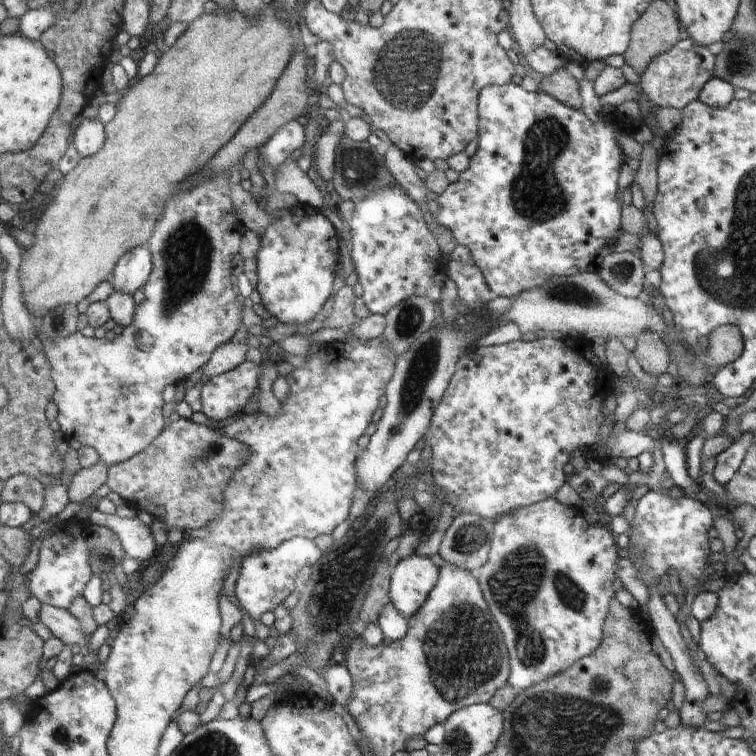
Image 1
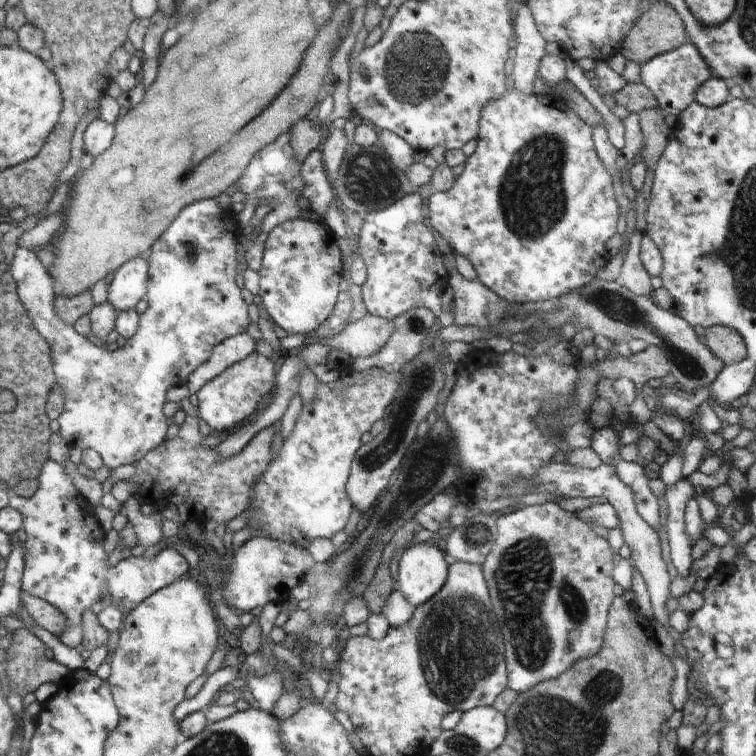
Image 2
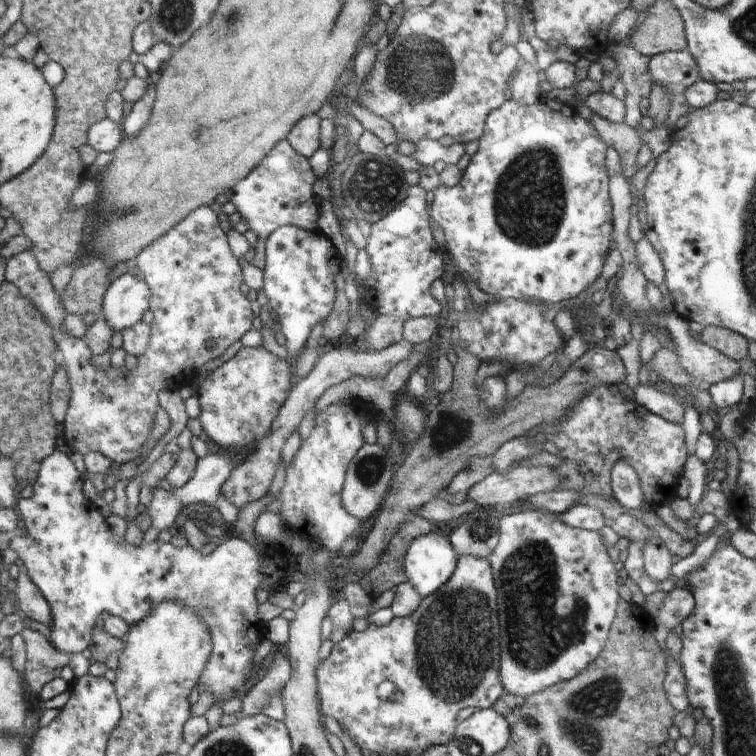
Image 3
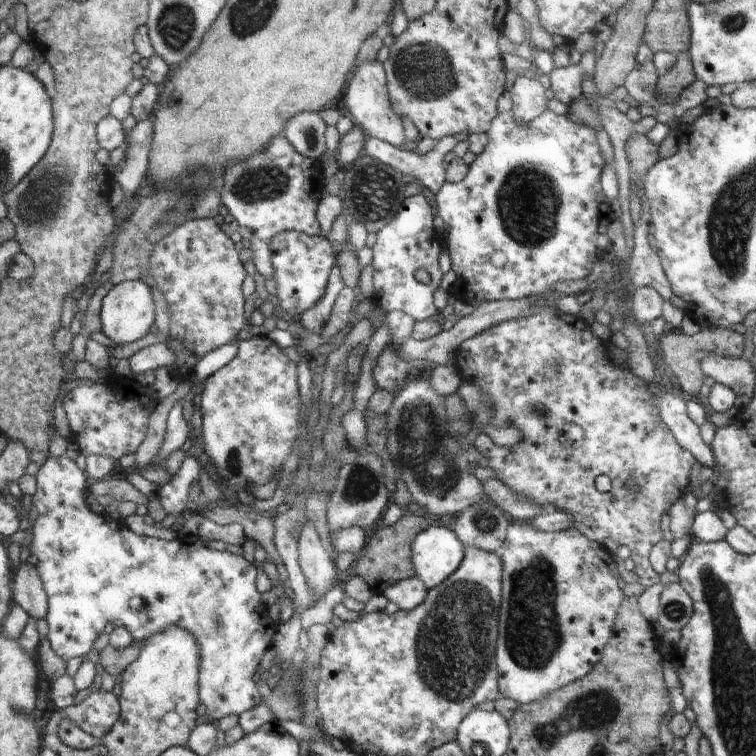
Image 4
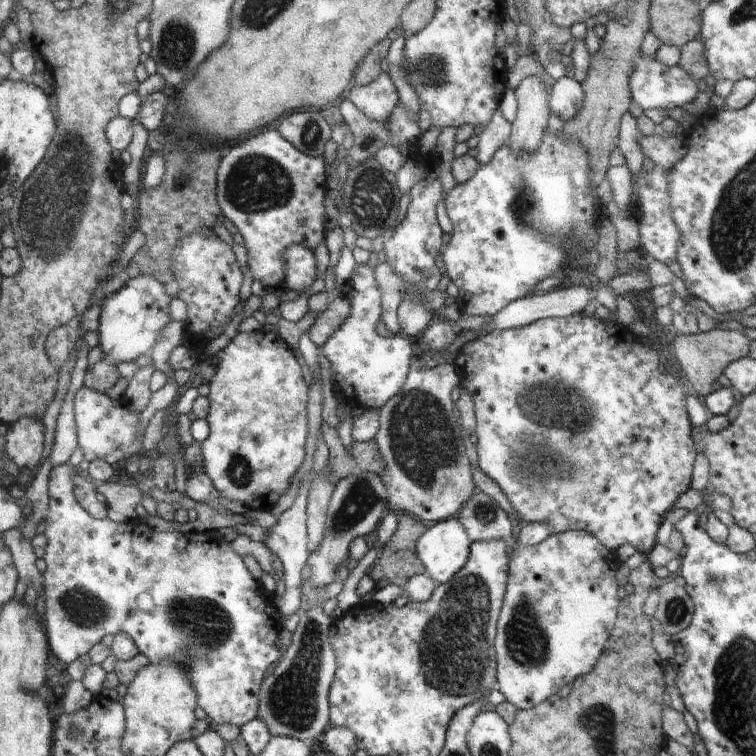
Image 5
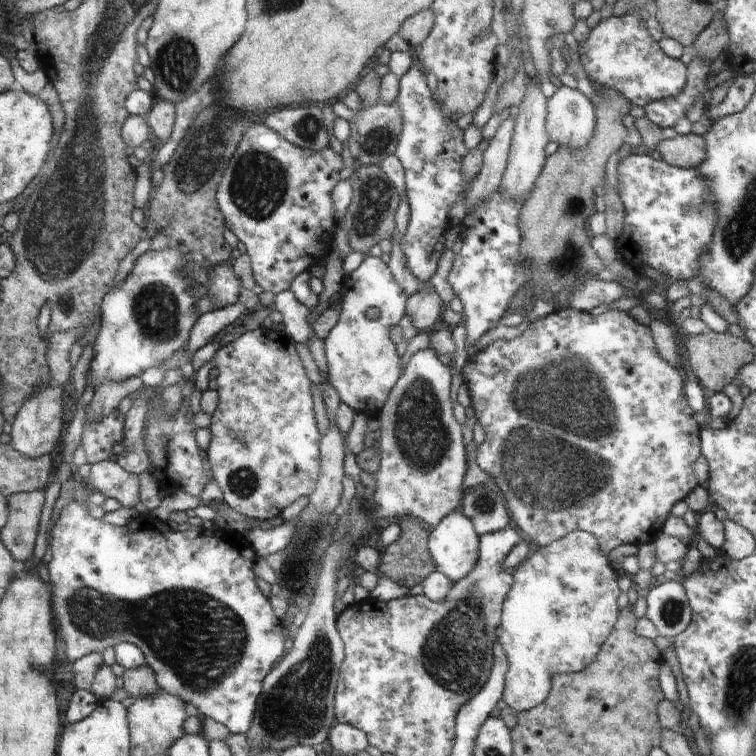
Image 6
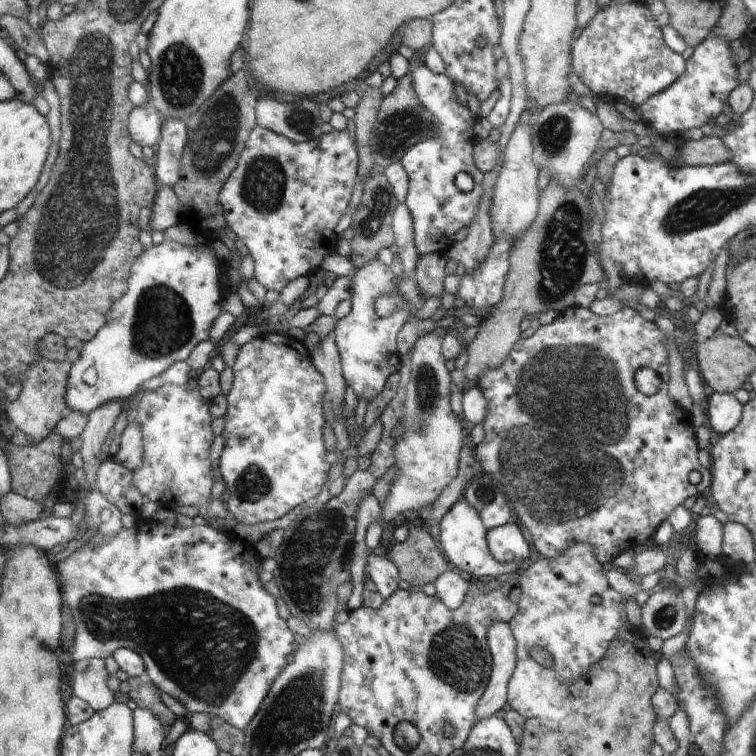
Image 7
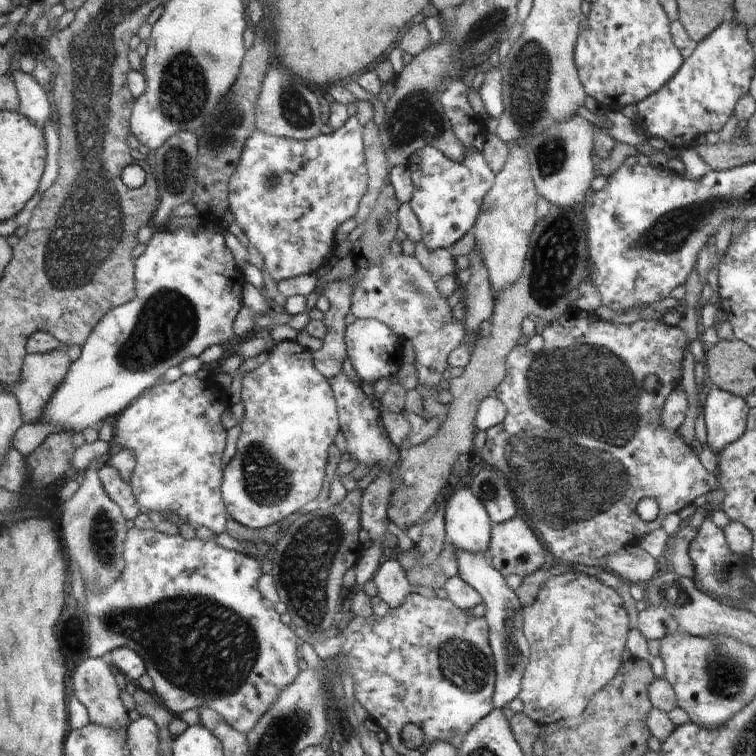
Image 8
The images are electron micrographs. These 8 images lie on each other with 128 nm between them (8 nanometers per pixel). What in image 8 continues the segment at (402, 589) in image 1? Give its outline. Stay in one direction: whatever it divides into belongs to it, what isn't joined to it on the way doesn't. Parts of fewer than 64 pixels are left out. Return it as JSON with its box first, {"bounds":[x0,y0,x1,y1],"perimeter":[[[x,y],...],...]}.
{"bounds":[443,487,490,560],"perimeter":[[[466,487],[447,496],[443,508],[447,543],[458,551],[479,553],[484,559],[490,560],[489,515],[480,500]]]}

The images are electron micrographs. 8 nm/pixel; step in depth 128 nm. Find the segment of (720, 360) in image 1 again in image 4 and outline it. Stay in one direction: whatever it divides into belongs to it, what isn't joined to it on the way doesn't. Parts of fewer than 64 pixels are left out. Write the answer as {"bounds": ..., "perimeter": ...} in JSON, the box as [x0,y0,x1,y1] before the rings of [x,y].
{"bounds":[659,327,745,396],"perimeter":[[[704,327],[693,336],[684,333],[671,333],[669,329],[659,338],[662,347],[662,356],[668,370],[676,376],[678,384],[682,386],[682,392],[688,392],[692,396],[700,396],[700,389],[703,386],[706,375],[700,367],[700,362],[709,355],[719,355],[722,357],[741,358],[744,354],[745,339],[731,329],[721,327]]]}

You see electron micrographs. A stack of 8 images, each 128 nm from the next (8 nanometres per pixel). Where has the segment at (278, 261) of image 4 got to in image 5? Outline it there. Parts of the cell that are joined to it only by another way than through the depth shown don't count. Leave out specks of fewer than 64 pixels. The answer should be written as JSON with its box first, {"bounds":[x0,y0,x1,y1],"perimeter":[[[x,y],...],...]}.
{"bounds":[283,244,318,293],"perimeter":[[[294,244],[284,250],[283,268],[286,271],[286,281],[283,287],[285,289],[302,293],[316,281],[318,268],[314,253],[314,250],[301,244]]]}

